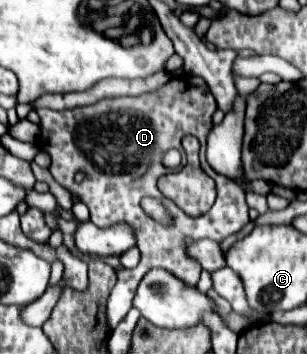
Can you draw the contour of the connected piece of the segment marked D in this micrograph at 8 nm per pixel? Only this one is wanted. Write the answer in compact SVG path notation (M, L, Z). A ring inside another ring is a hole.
M185 74L183 78L171 78L159 90L141 96L103 98L91 106L79 106L63 112L45 108L43 138L39 138L39 148L51 156L49 170L53 178L69 192L77 194L83 204L87 204L91 212L91 222L99 228L107 228L117 222L129 222L135 228L141 262L137 268L117 274L117 284L107 302L107 318L111 328L115 328L125 318L131 308L137 284L151 268L165 268L191 286L199 282L199 274L203 268L197 260L191 260L191 256L187 256L185 236L191 236L193 240L211 238L221 242L229 234L239 232L249 222L249 208L243 188L233 180L217 174L205 160L205 138L212 128L212 115L216 110L217 103L207 90L205 80L193 74ZM187 134L199 138L201 166L205 166L205 174L211 176L217 184L215 204L209 212L197 218L187 216L157 188L157 178L171 172L171 168L163 166L163 154L171 148L177 148L183 154L181 138ZM79 172L85 176L81 184L73 180ZM145 196L159 198L173 214L175 224L169 228L157 226L157 222L151 220L139 206L141 198Z

